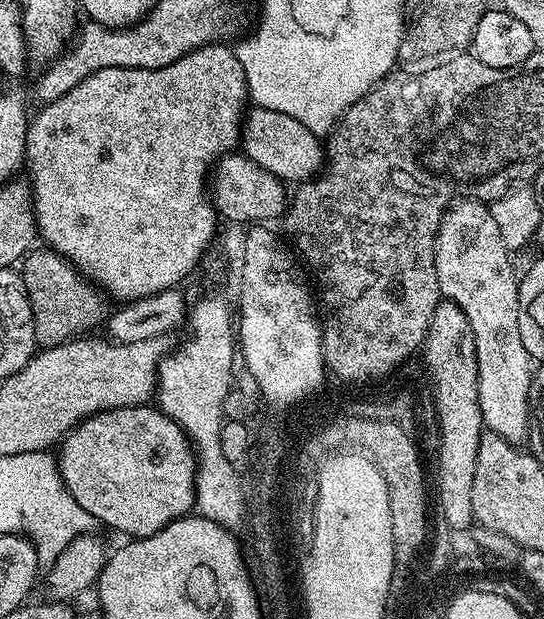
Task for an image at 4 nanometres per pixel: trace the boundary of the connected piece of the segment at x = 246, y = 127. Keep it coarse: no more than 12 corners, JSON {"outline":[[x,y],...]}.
{"outline":[[251,108],[241,152],[283,183],[323,172],[324,141],[300,119]]}

